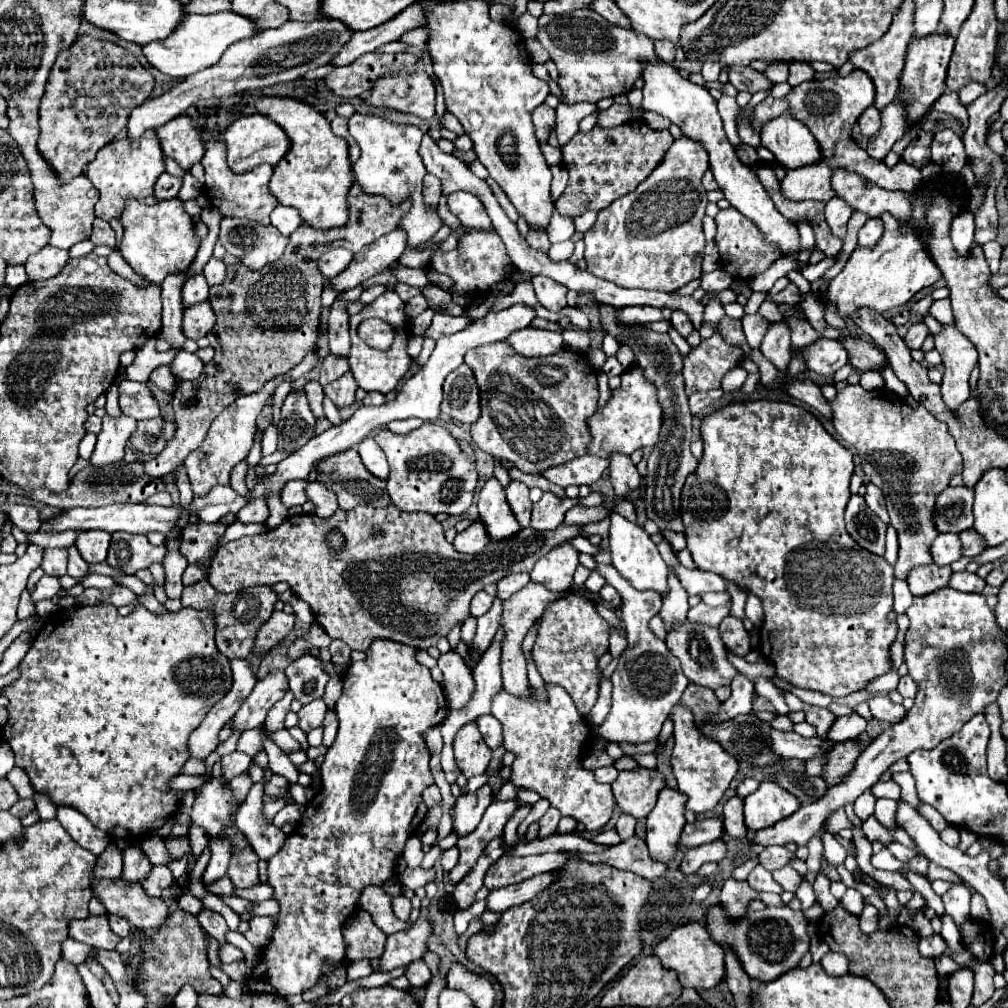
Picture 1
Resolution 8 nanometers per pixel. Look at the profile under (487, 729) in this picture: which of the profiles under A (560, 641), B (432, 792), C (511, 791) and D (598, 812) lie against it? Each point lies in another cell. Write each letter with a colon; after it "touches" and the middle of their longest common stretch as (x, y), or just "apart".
A: apart
B: apart
C: apart
D: touches (501, 726)

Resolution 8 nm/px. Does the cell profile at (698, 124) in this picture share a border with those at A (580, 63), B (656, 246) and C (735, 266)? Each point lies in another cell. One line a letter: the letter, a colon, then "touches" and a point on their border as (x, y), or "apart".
A: touches (646, 60)
B: touches (702, 146)
C: touches (753, 223)

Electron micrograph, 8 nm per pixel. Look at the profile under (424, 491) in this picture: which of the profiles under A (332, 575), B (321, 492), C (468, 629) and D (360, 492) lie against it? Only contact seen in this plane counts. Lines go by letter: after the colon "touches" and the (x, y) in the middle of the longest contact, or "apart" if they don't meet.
A: touches (412, 511)
B: apart
C: apart
D: touches (387, 492)

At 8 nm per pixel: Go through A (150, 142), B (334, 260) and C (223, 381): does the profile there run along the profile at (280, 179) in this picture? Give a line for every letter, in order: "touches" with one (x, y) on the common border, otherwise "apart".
A: apart
B: apart
C: touches (334, 226)

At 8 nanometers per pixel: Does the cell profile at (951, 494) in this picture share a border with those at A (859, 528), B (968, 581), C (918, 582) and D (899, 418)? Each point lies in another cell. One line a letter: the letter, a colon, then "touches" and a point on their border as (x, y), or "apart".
A: apart
B: apart
C: apart
D: touches (935, 509)

